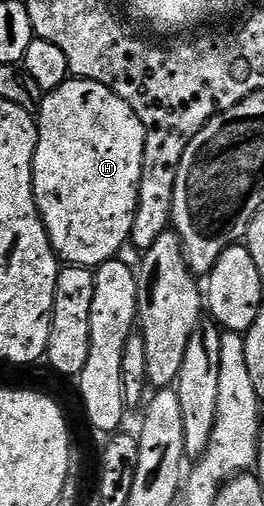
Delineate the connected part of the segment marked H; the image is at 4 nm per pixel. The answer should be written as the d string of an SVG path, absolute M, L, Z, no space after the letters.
M77 77L67 79L64 85L60 85L55 91L49 92L43 98L42 105L36 112L36 122L38 125L38 144L34 154L34 200L38 206L38 216L42 218L42 224L46 226L46 232L50 238L50 244L54 247L55 255L63 264L97 269L101 263L107 263L109 259L115 258L117 251L128 242L132 233L132 221L138 204L138 190L140 189L142 166L144 165L144 141L146 140L144 124L140 121L140 117L136 117L136 113L132 113L130 106L115 91L96 81Z

